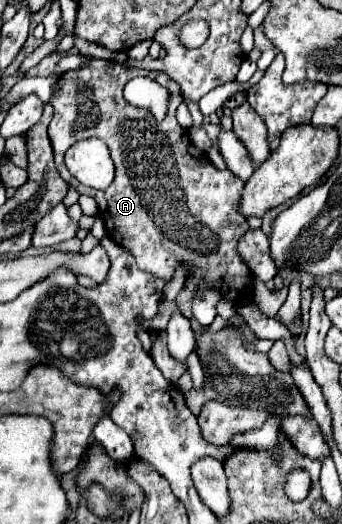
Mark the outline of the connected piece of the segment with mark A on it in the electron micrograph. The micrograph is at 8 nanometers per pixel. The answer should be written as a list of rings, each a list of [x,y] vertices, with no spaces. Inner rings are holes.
[[[89,59],[83,67],[61,75],[49,103],[55,111],[49,123],[49,139],[59,175],[81,195],[97,199],[107,235],[135,257],[137,267],[163,281],[171,281],[177,265],[187,269],[187,281],[175,299],[179,311],[187,319],[193,319],[191,303],[201,289],[215,289],[221,299],[233,305],[249,303],[255,277],[237,253],[239,239],[249,231],[245,217],[237,211],[245,183],[231,171],[213,169],[205,151],[199,151],[191,143],[189,133],[177,123],[175,109],[181,105],[179,87],[161,71],[135,69],[107,59]],[[135,75],[149,77],[169,91],[169,107],[161,123],[155,121],[149,109],[133,107],[125,101],[123,87]],[[89,137],[105,141],[115,163],[117,175],[105,191],[77,183],[63,163],[65,151]]]

